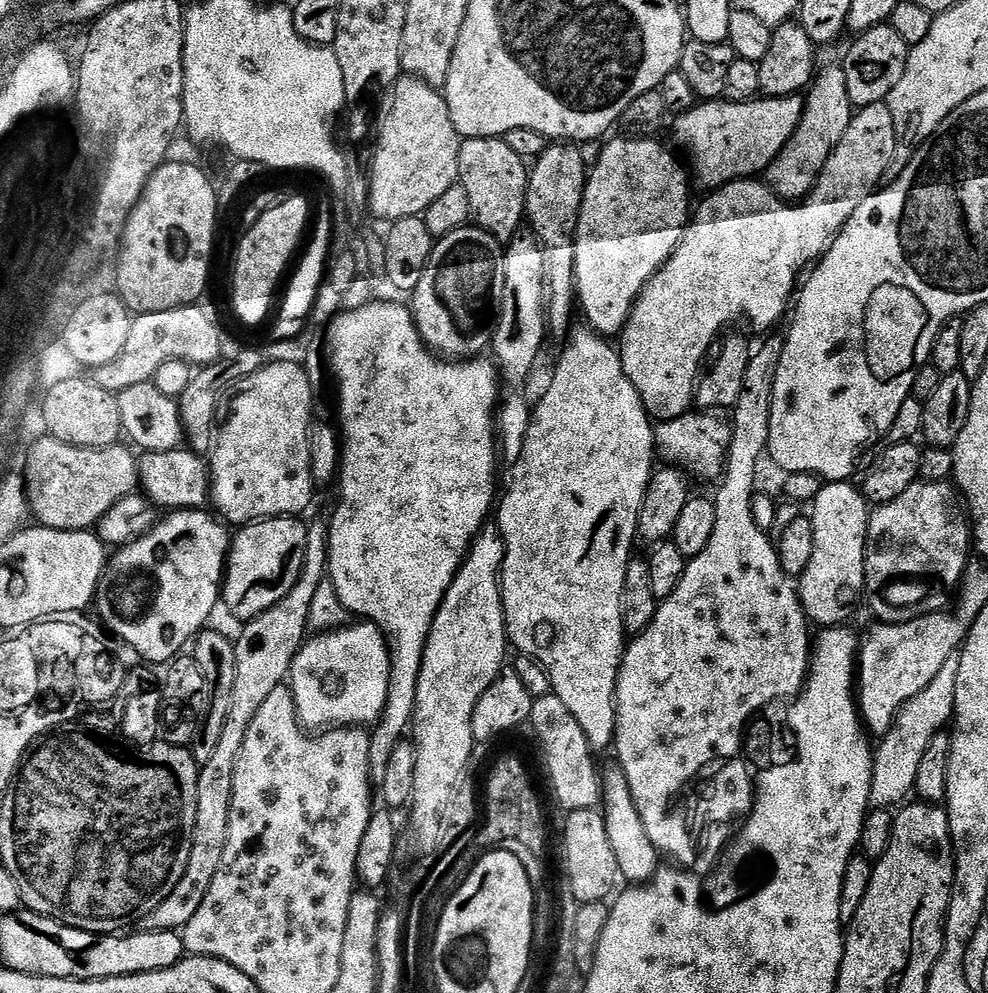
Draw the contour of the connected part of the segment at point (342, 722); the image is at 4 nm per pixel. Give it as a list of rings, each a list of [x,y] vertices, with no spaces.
[[[356,622],[353,628],[340,628],[325,636],[313,635],[294,658],[290,673],[292,697],[296,703],[296,716],[308,730],[327,730],[341,726],[372,726],[380,719],[386,706],[388,691],[392,685],[390,670],[392,659],[388,653],[388,641],[383,632],[371,622]]]

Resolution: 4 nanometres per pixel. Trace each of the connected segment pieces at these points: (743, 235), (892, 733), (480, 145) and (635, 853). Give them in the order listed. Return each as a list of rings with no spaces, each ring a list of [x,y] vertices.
[[[887,103],[871,104],[853,115],[842,142],[830,154],[820,175],[820,183],[799,206],[780,199],[767,183],[756,178],[735,180],[715,189],[704,201],[699,201],[691,217],[680,245],[674,254],[661,266],[655,278],[640,291],[640,297],[632,308],[628,325],[618,340],[620,359],[624,361],[624,373],[644,400],[644,408],[653,421],[677,420],[689,411],[701,375],[700,363],[708,347],[717,343],[720,331],[739,316],[752,320],[756,328],[768,328],[787,317],[794,293],[798,288],[796,275],[804,264],[812,266],[828,250],[834,237],[840,233],[844,223],[866,202],[866,198],[881,187],[884,175],[896,156],[898,141],[894,114],[890,114]]]
[[[959,655],[946,658],[946,666],[938,670],[938,678],[934,678],[934,682],[930,682],[930,686],[926,686],[922,694],[914,694],[910,702],[902,705],[892,729],[879,741],[872,757],[870,804],[873,809],[895,809],[913,795],[918,778],[918,766],[926,755],[926,746],[930,746],[930,741],[953,723],[956,715],[959,665]]]
[[[478,138],[470,140],[461,139],[460,142],[460,174],[458,183],[466,186],[466,195],[470,197],[472,207],[472,220],[475,227],[484,228],[490,235],[501,242],[508,242],[521,231],[520,223],[526,220],[526,205],[528,202],[528,174],[529,165],[524,165],[524,160],[508,145],[504,138]]]
[[[618,766],[603,769],[602,811],[606,822],[606,834],[610,834],[610,846],[614,846],[621,877],[625,881],[628,880],[627,883],[632,886],[647,884],[656,873],[656,869],[661,867],[662,856],[657,852],[654,842],[650,842],[646,826],[642,826],[642,814],[638,814],[638,806],[634,806],[630,782],[626,782],[626,774]]]

